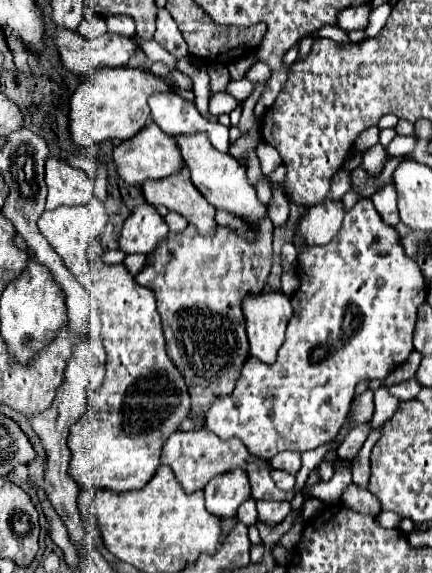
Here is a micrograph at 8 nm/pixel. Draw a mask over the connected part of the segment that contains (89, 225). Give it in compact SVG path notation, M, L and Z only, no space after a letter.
M91 200L87 206L61 206L57 210L43 212L41 218L37 220L39 232L47 238L47 242L51 242L51 248L61 256L63 264L77 278L77 282L85 288L91 284L89 262L85 258L85 252L87 252L89 242L101 234L105 224L107 224L107 212L103 208L103 202L99 200Z

